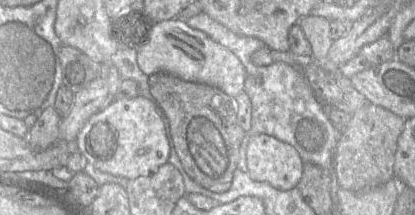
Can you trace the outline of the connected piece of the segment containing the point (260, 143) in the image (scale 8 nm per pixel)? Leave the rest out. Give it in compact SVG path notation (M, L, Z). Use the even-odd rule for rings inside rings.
M266 134L250 137L246 164L252 180L269 183L281 191L298 185L305 165L293 146Z

